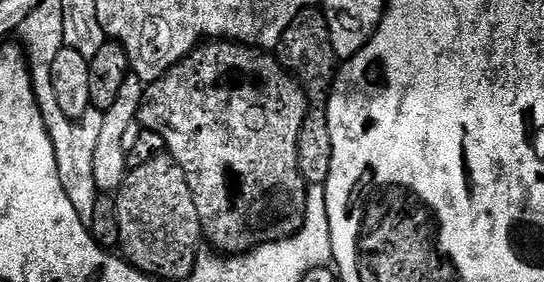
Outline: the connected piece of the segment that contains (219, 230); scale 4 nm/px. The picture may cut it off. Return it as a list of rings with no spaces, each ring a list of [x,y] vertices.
[[[215,38],[210,42],[200,43],[199,47],[192,50],[192,52],[183,59],[179,64],[174,64],[166,74],[159,79],[156,84],[146,85],[143,93],[143,105],[139,108],[138,121],[142,124],[142,127],[147,130],[154,130],[161,134],[161,138],[167,144],[167,152],[172,158],[177,161],[181,166],[181,170],[185,170],[185,178],[187,179],[187,185],[189,190],[193,190],[193,206],[197,206],[197,214],[199,215],[199,221],[203,227],[203,234],[206,243],[211,243],[216,253],[226,254],[227,256],[241,256],[244,252],[251,252],[255,248],[260,248],[262,244],[272,244],[278,240],[288,240],[290,236],[295,236],[301,230],[301,226],[305,222],[305,214],[307,213],[307,189],[309,187],[307,179],[301,174],[301,166],[299,165],[299,155],[297,154],[297,142],[301,138],[301,130],[305,126],[307,121],[307,109],[309,105],[307,103],[307,92],[304,90],[303,85],[279,63],[278,59],[270,51],[262,48],[256,48],[250,44],[241,44],[234,40],[228,40],[226,38]]]

